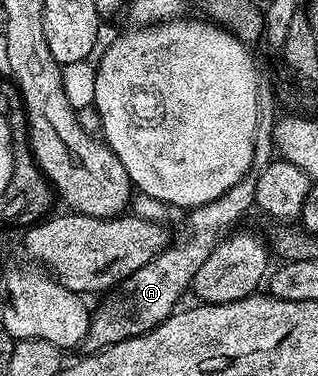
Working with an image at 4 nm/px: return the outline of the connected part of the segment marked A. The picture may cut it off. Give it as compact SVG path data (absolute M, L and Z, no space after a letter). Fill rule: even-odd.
M250 172L243 176L237 184L227 188L223 196L211 200L202 206L194 206L185 218L185 235L174 241L162 254L155 256L152 262L143 264L139 272L126 278L120 288L114 289L109 298L98 310L92 311L89 320L89 334L83 346L86 351L96 352L111 344L119 344L128 338L146 334L154 330L161 322L166 322L178 309L181 297L192 287L195 272L199 272L199 264L211 256L223 235L230 231L235 222L255 206L256 173Z

